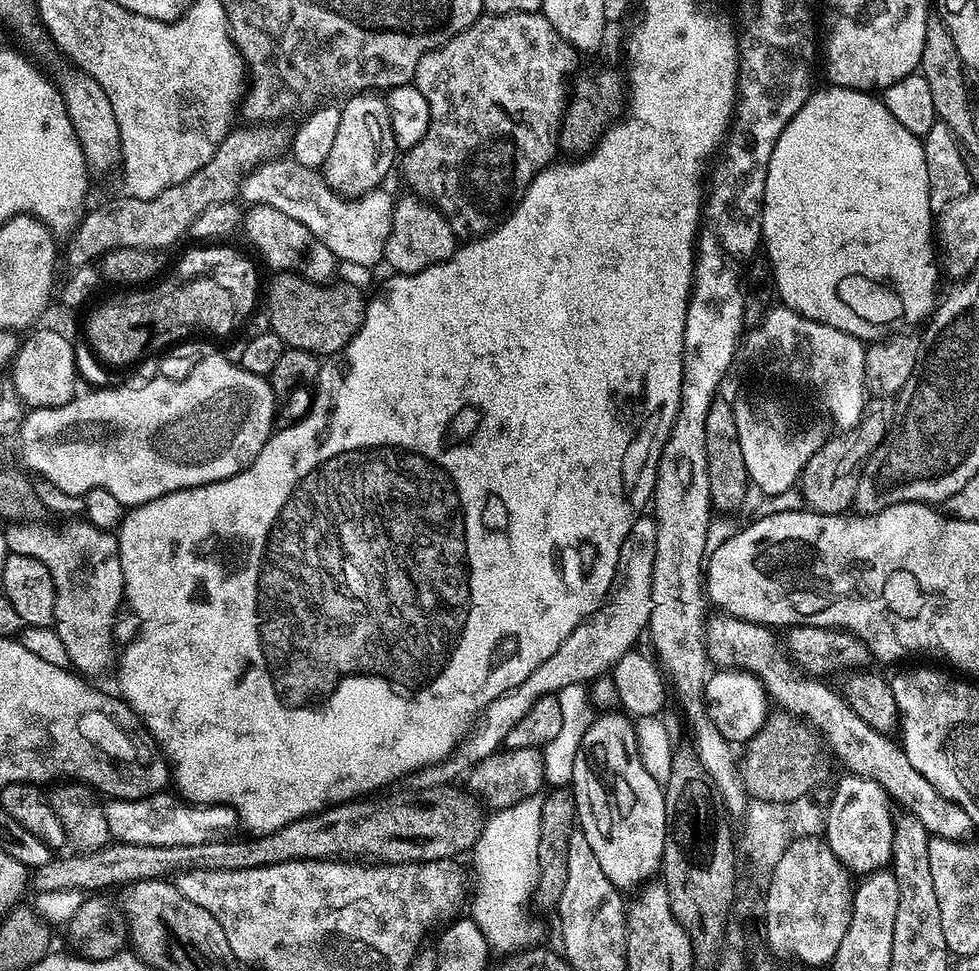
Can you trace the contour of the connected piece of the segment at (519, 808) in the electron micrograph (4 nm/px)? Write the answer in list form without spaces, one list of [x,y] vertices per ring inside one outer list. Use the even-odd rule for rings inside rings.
[[[539,795],[526,798],[514,806],[506,806],[493,811],[484,821],[482,834],[470,853],[472,864],[480,875],[480,893],[471,901],[470,919],[476,923],[478,930],[486,936],[486,942],[493,953],[515,954],[533,947],[540,936],[540,928],[532,921],[528,913],[528,903],[532,904],[536,895],[536,883],[540,867],[538,866],[538,826],[542,822],[542,799]]]

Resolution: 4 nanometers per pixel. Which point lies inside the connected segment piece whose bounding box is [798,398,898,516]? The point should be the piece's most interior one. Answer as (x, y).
(830, 480)

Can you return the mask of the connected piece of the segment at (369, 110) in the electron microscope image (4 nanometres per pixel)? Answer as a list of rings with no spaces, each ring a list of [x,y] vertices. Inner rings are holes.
[[[352,94],[343,101],[340,117],[338,118],[338,135],[334,137],[334,146],[330,149],[330,158],[326,158],[322,175],[338,195],[355,198],[365,196],[367,192],[373,192],[381,187],[392,168],[392,163],[397,163],[398,149],[394,142],[394,130],[390,126],[390,114],[388,105],[376,94]]]

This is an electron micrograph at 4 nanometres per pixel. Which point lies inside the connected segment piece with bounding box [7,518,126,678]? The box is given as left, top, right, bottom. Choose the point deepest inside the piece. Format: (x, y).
(84, 560)

